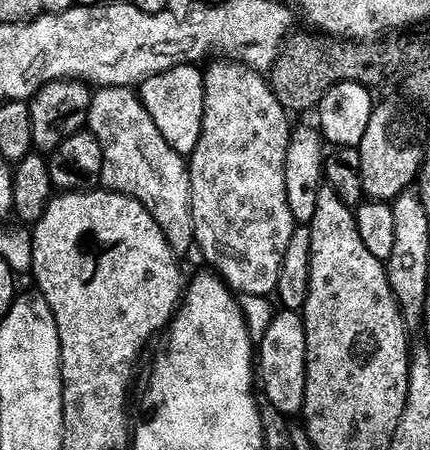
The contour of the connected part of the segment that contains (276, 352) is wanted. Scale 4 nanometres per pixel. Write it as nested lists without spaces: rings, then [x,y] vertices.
[[[284,310],[281,314],[278,314],[278,312],[272,314],[272,323],[267,328],[266,334],[262,336],[260,343],[258,343],[258,363],[264,368],[264,374],[266,376],[266,382],[262,385],[262,393],[278,408],[280,415],[299,415],[304,409],[304,401],[306,400],[308,349],[306,348],[304,319],[297,311],[296,314],[292,310]]]

